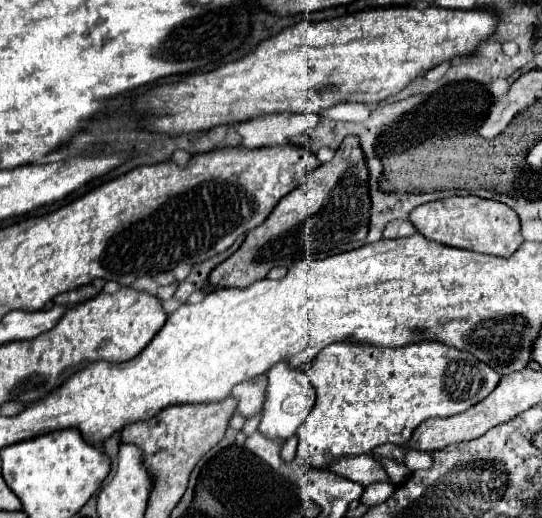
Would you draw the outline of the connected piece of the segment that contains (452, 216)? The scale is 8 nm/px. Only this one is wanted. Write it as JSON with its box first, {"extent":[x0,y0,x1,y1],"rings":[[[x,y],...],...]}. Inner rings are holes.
{"extent":[410,196,524,258],"rings":[[[452,196],[452,198],[422,204],[412,210],[410,222],[428,240],[434,240],[434,242],[440,242],[440,244],[446,244],[452,248],[474,250],[480,254],[508,258],[524,242],[524,238],[520,234],[518,214],[502,202],[484,200],[478,196]]]}

